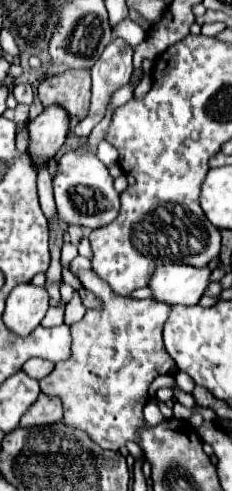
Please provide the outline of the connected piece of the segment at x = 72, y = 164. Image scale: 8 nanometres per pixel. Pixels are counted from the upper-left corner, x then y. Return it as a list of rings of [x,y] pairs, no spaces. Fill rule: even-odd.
[[[129,80],[123,88],[115,90],[115,94],[111,94],[111,100],[107,104],[107,112],[105,112],[103,120],[91,130],[91,134],[87,136],[87,142],[81,148],[71,150],[71,152],[61,156],[59,166],[57,166],[57,174],[53,178],[55,202],[57,202],[61,222],[77,224],[77,226],[93,230],[93,228],[99,228],[99,226],[113,222],[119,216],[119,208],[121,208],[119,192],[113,188],[113,176],[109,174],[107,166],[97,158],[95,150],[97,150],[97,144],[101,140],[105,140],[105,134],[107,134],[107,128],[111,124],[111,116],[113,116],[115,108],[123,106],[125,102],[129,102],[133,98],[133,88],[135,88],[135,82]]]

